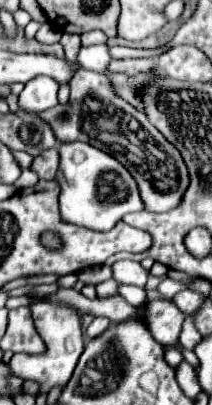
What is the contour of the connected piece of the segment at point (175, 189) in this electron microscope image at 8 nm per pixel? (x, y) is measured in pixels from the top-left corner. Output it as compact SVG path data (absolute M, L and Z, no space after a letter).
M80 69L78 73L74 73L70 89L70 101L66 105L56 105L38 113L38 117L42 117L50 125L56 139L60 143L90 143L92 147L98 147L104 153L112 155L116 161L120 161L136 179L146 211L164 213L178 207L190 185L190 175L180 151L174 149L174 145L146 119L142 111L138 111L134 105L130 105L116 93L114 85L110 85L110 79L106 75Z

